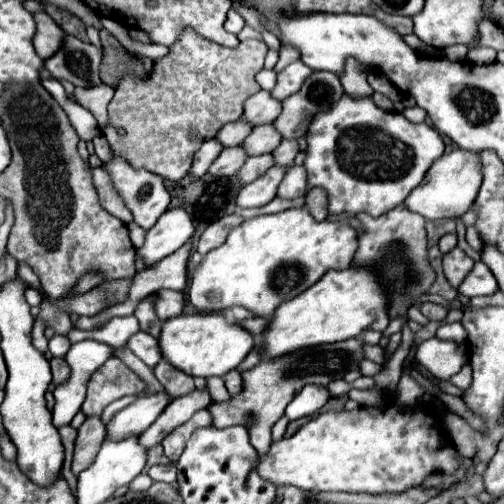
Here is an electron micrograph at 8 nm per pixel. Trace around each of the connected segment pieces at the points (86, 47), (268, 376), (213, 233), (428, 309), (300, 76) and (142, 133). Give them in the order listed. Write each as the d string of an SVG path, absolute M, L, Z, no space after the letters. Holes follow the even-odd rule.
M66 36L56 56L46 60L46 70L56 80L66 80L78 88L92 88L100 82L102 50L74 36Z
M358 338L312 346L312 348L296 350L278 358L262 358L258 366L242 372L244 386L236 396L230 396L230 400L226 402L210 404L208 410L212 414L212 424L216 428L228 428L236 424L246 426L252 446L258 450L260 456L264 456L272 444L272 426L280 420L292 396L296 396L296 392L300 392L300 388L304 388L306 384L328 386L328 382L342 378L346 372L358 370L358 360L362 358L364 354L362 354L362 344Z
M230 214L230 216L224 216L224 220L216 220L214 224L210 224L204 234L200 236L200 242L198 242L198 252L200 254L208 254L210 250L214 250L216 246L224 244L228 232L232 226L238 226L242 224L244 218L240 218L238 214Z
M426 302L426 304L422 304L422 314L424 314L428 320L444 320L446 314L448 314L448 308Z
M300 60L288 64L280 74L278 74L278 82L272 90L272 96L276 96L278 100L284 100L286 96L290 96L292 92L300 90L300 86L304 84L304 80L312 74L312 70L302 64Z
M184 28L178 40L170 46L170 52L164 58L154 60L150 76L140 78L134 74L124 74L120 78L112 104L108 106L108 126L102 128L112 152L124 156L124 160L134 168L144 168L172 182L182 180L190 172L200 144L214 138L224 124L238 120L244 112L244 102L248 96L260 90L254 76L264 68L266 52L268 46L262 40L244 40L236 48L224 48L220 44L212 44L192 28ZM116 128L124 128L126 136L120 136Z

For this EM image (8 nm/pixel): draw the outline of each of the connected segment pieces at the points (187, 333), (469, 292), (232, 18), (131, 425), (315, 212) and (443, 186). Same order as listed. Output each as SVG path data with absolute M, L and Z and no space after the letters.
M196 312L170 318L162 324L160 350L164 360L172 366L184 370L190 376L224 376L226 372L238 368L246 354L254 348L254 338L240 324L230 324L224 314L218 312Z
M478 260L456 290L458 290L458 294L462 294L466 298L490 296L490 294L498 292L498 282L496 282L494 274L490 272L490 268Z
M234 10L228 12L228 20L226 20L226 30L232 34L240 34L240 30L244 28L244 20L240 14L236 14Z
M164 390L134 400L130 406L120 410L112 418L112 422L106 426L108 438L112 438L112 440L120 438L122 440L124 436L130 436L130 434L136 434L136 436L142 434L162 414L162 410L170 402L172 402L172 396Z
M312 188L306 200L306 206L310 214L316 220L326 220L328 218L328 194L324 188Z
M456 148L440 160L436 160L430 170L426 172L424 180L414 192L410 192L406 206L408 210L422 214L426 220L458 220L462 218L474 204L476 194L482 184L482 172L480 172L480 154L478 152L468 152L462 148Z

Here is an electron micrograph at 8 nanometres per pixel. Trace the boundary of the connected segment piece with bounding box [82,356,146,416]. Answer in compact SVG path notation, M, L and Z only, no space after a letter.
M118 356L102 364L86 382L86 400L82 412L86 416L100 416L102 410L122 396L138 396L146 390L146 382L132 372Z

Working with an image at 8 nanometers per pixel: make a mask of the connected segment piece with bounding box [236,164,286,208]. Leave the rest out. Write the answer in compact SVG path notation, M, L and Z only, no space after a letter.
M276 164L264 176L242 186L240 196L236 198L236 206L238 208L260 208L260 206L268 204L276 196L276 190L284 178L284 172L286 172L286 168Z

